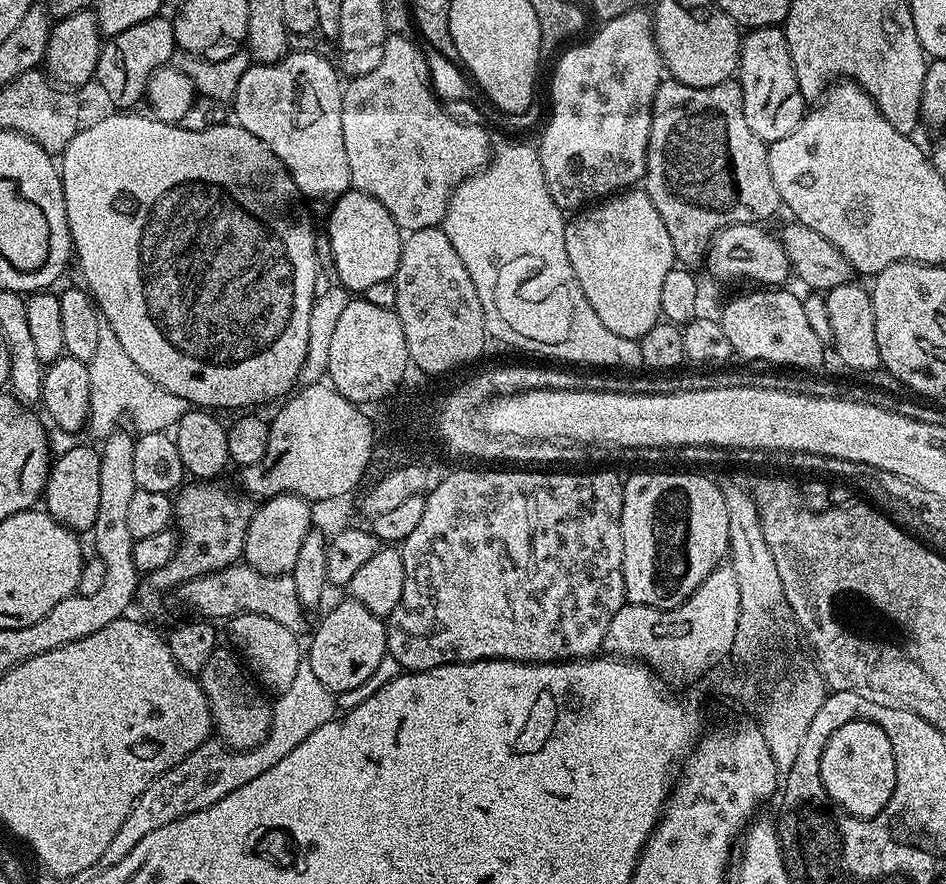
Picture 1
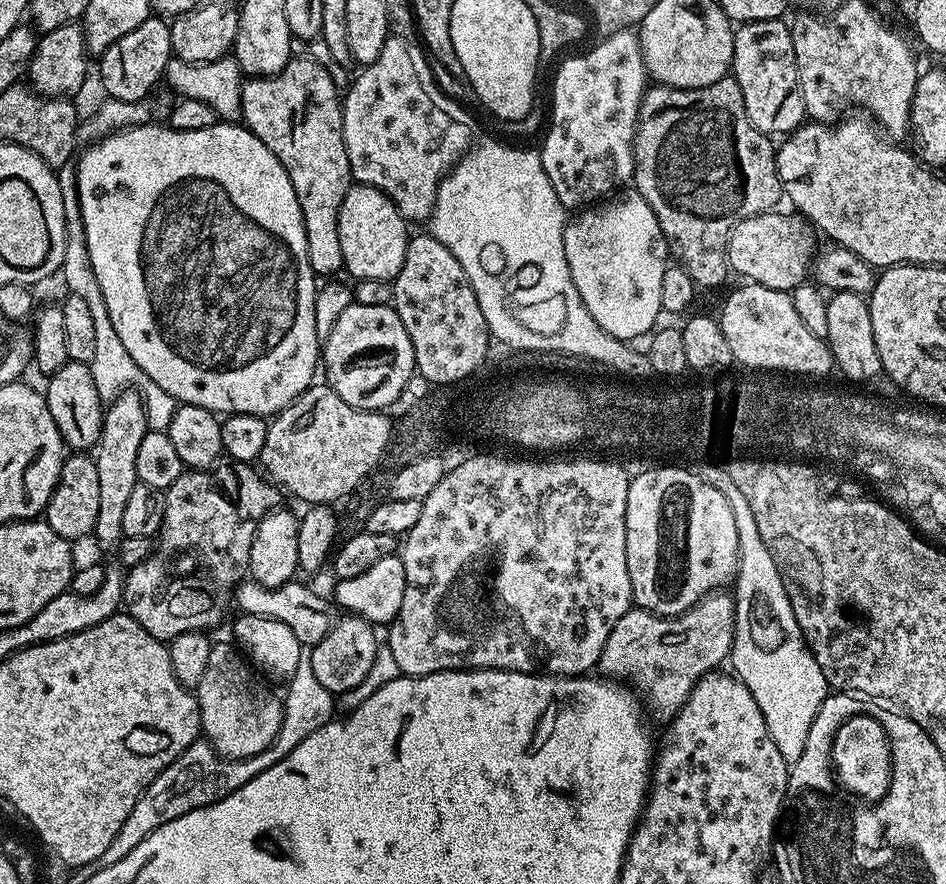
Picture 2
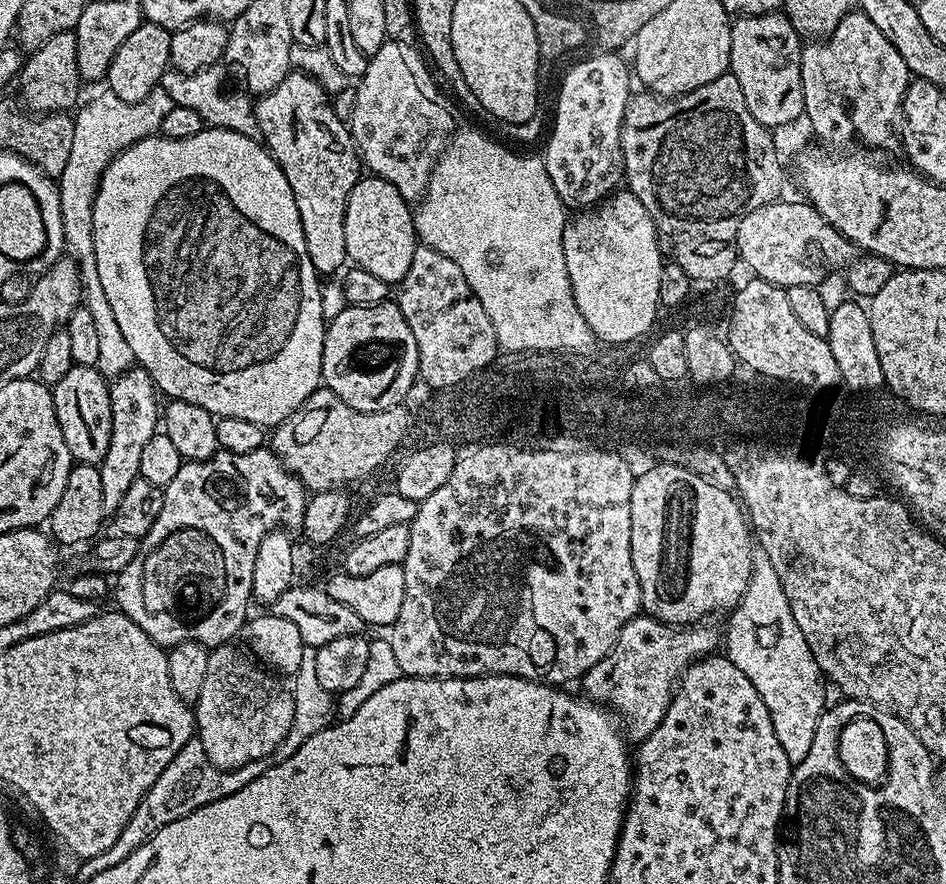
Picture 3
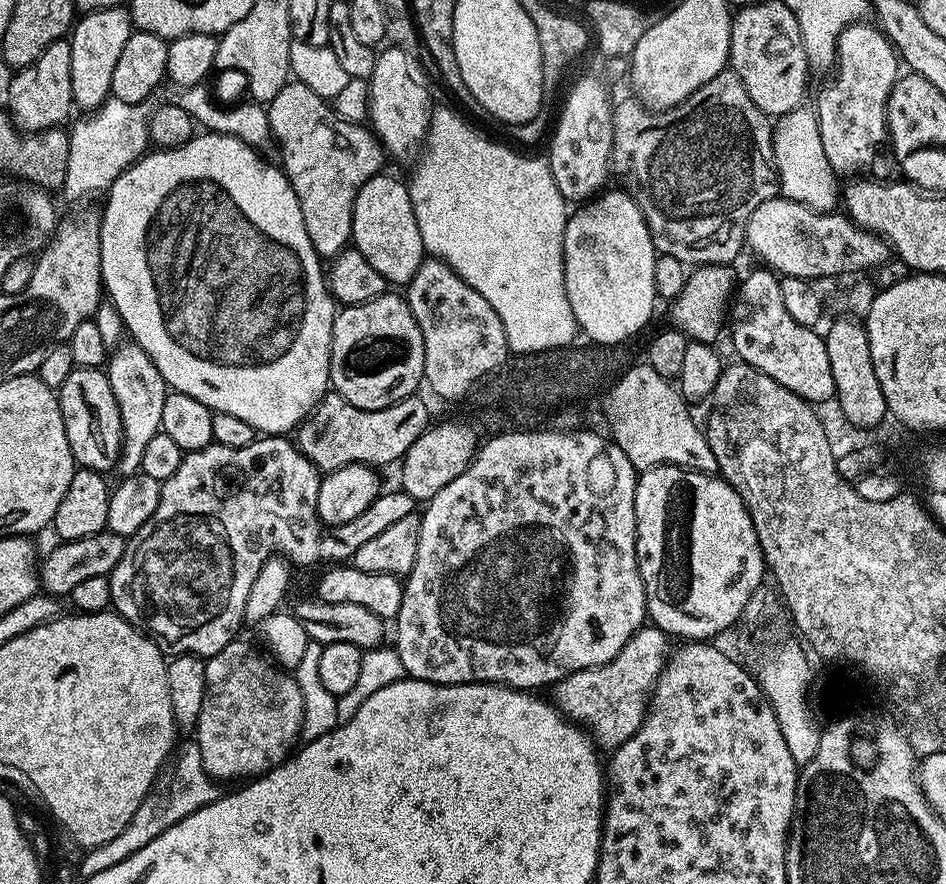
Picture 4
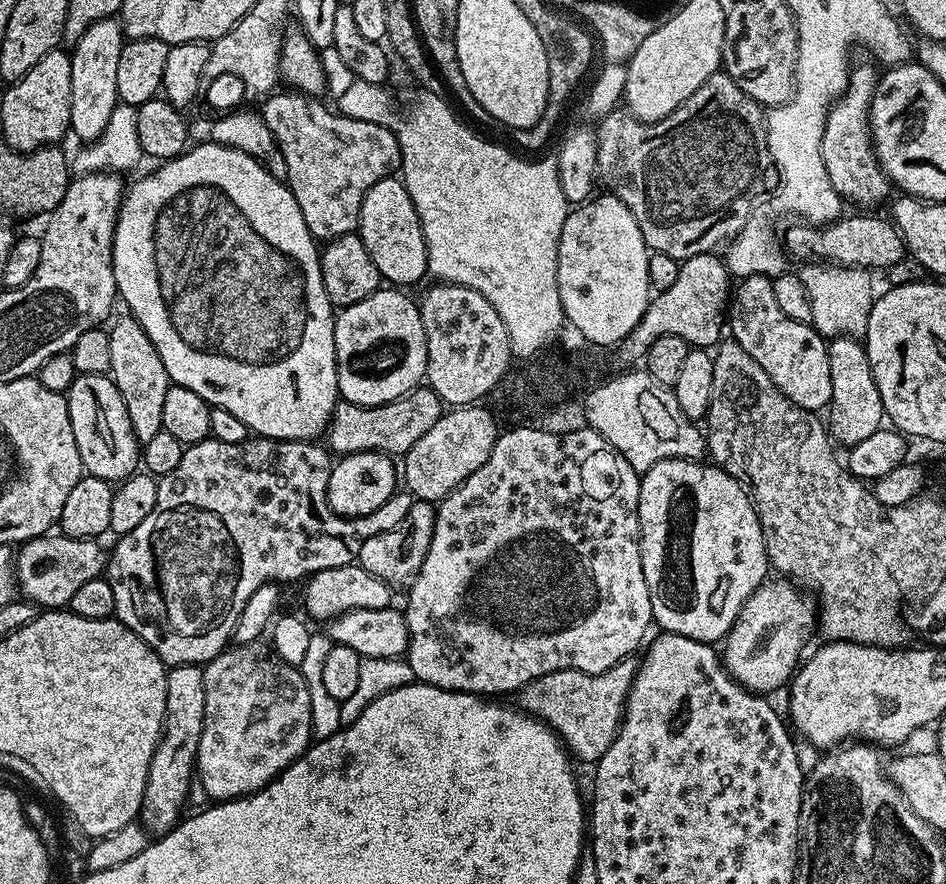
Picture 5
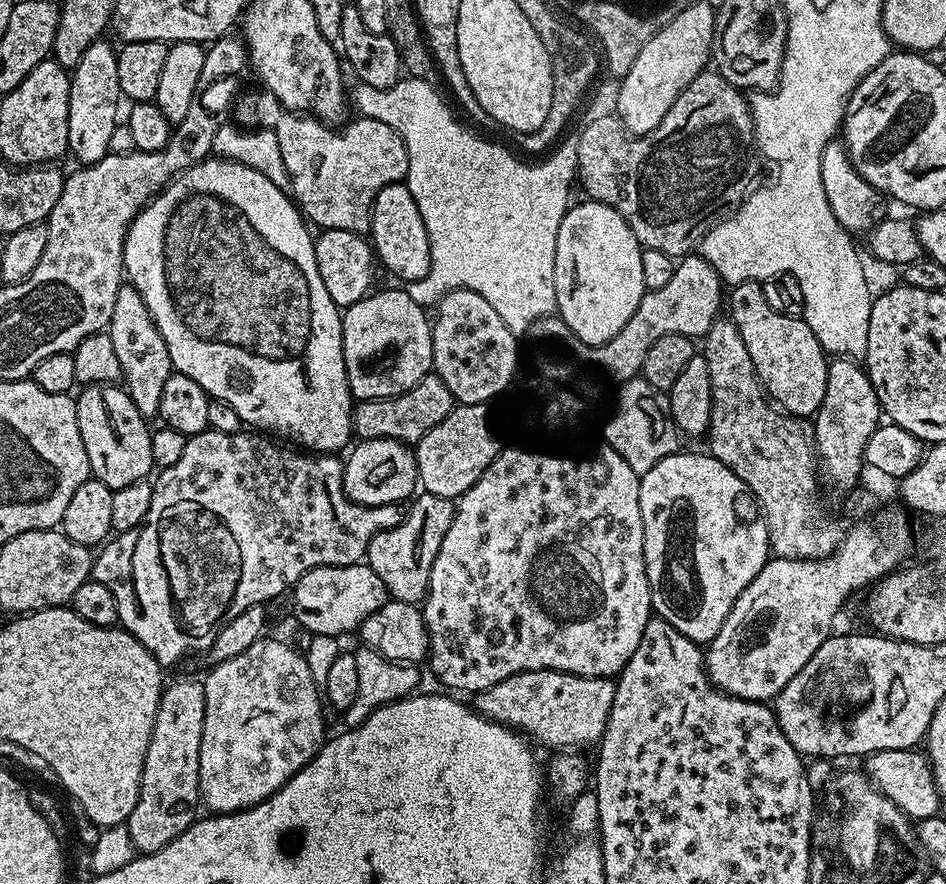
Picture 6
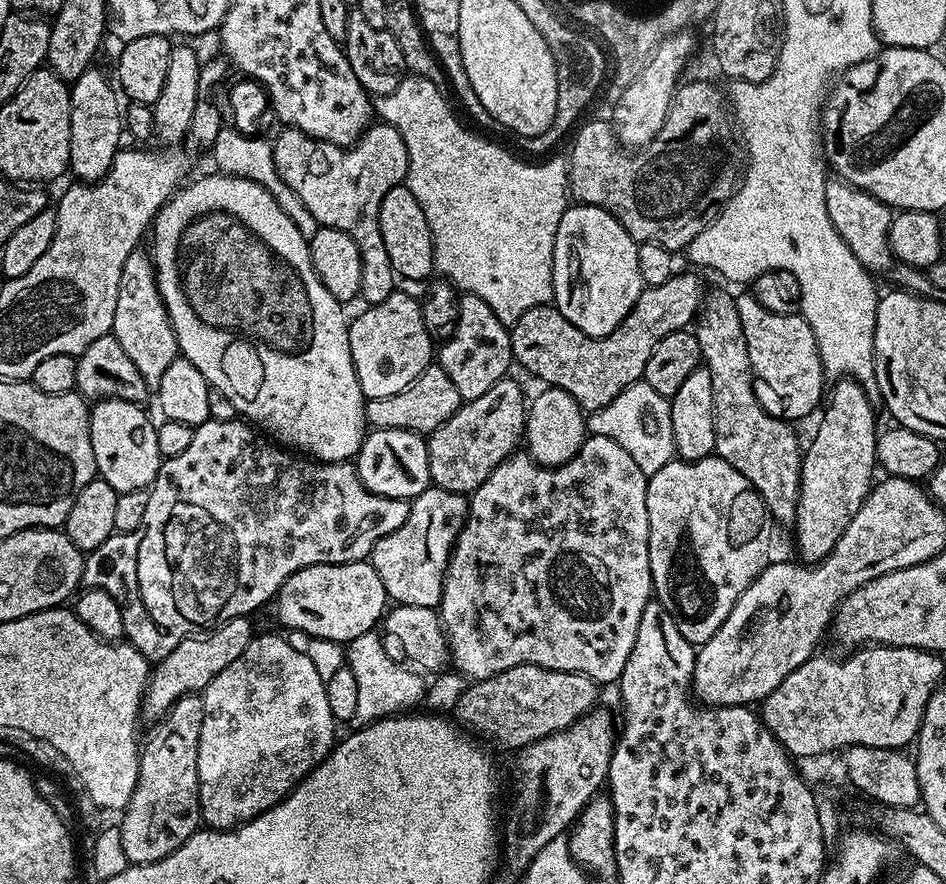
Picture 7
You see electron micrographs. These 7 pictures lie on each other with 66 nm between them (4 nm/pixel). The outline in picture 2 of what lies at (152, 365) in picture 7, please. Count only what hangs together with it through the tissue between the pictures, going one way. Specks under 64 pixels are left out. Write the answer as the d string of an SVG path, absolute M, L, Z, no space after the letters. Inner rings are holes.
M129 390L118 394L104 410L104 429L94 449L94 459L98 466L98 522L94 533L104 548L115 549L119 545L124 531L122 530L122 514L130 493L137 484L136 463L138 462L138 446L142 438L149 432L148 415L144 398L139 392Z

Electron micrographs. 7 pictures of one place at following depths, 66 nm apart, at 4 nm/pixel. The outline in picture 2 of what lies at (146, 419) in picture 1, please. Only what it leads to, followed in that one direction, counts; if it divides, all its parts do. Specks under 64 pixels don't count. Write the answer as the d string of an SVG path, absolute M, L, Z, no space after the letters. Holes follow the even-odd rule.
M71 167L61 168L58 172L60 178L60 189L64 199L64 213L66 214L66 254L64 255L64 284L67 291L73 296L82 298L86 302L86 307L90 309L90 315L94 317L94 335L98 346L94 350L94 358L90 365L92 377L98 386L100 399L111 402L118 398L118 394L135 390L144 398L146 414L148 415L148 427L154 432L167 432L170 422L174 418L178 407L178 401L158 382L154 382L150 377L145 376L144 371L130 358L130 353L126 351L126 345L122 338L118 338L118 330L114 330L114 322L110 322L110 314L106 310L106 298L102 298L102 286L98 286L98 278L94 278L94 266L90 266L90 254L86 250L86 234L84 233L84 223L80 217L80 198L76 195L76 177Z

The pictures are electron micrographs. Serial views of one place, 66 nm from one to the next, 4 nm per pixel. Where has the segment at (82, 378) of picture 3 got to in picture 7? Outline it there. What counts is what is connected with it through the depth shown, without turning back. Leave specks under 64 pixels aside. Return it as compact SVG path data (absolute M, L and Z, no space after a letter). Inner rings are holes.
M97 400L88 413L90 422L90 446L94 446L94 462L99 479L110 482L116 493L151 489L162 463L158 450L157 425L143 412L140 404L131 404L125 400Z

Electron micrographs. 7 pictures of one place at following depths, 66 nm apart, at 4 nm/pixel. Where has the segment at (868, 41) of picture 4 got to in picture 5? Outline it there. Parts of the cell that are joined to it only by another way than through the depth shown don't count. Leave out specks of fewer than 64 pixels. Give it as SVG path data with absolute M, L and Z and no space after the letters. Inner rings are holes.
M860 64L848 73L848 89L837 98L836 103L828 111L826 126L822 134L822 162L826 166L826 174L830 174L830 186L834 186L836 193L840 195L841 201L857 204L860 210L876 210L884 199L887 201L890 181L887 175L876 163L876 154L872 151L872 134L868 126L868 111L872 105L872 95L876 89L878 72L875 72L868 64Z

